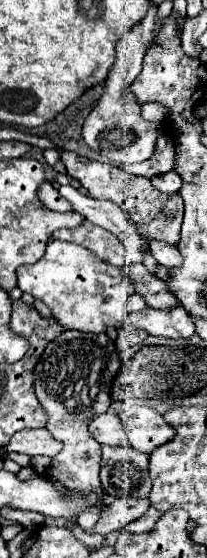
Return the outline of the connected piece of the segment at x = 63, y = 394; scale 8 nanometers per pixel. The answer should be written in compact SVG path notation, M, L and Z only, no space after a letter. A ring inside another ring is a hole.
M67 330L59 338L47 344L37 368L35 368L35 392L41 406L49 414L47 430L53 438L63 442L63 450L51 458L33 458L33 470L49 480L63 482L69 490L77 490L83 496L99 492L99 462L101 446L87 430L89 422L107 412L111 404L111 382L121 368L121 360L115 344L107 334L83 334L79 330Z

